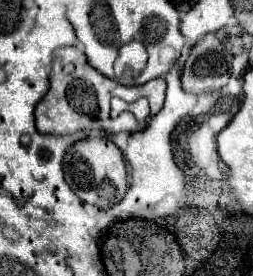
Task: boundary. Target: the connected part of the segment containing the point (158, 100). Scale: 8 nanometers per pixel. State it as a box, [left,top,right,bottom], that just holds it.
[36,47,166,135]

